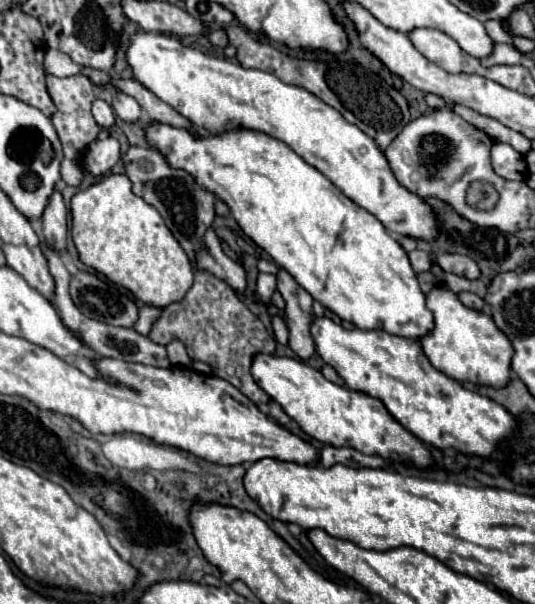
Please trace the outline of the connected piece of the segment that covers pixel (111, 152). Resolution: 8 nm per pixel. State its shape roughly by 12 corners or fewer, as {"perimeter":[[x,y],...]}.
{"perimeter":[[117,138],[93,140],[87,148],[87,172],[107,174],[121,158]]}

